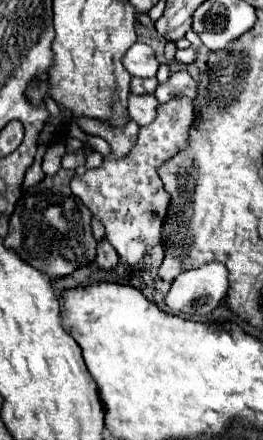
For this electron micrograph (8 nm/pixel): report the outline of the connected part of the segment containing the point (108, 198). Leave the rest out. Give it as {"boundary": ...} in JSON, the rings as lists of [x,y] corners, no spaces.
{"boundary":[[[174,98],[158,106],[158,116],[152,124],[142,126],[138,140],[132,150],[118,158],[114,152],[104,156],[104,162],[98,168],[86,170],[84,176],[74,176],[70,188],[86,208],[98,218],[106,228],[106,240],[118,252],[120,262],[136,264],[144,258],[148,248],[162,242],[162,224],[168,214],[170,194],[164,190],[164,184],[158,176],[158,168],[166,164],[172,156],[188,148],[190,128],[196,120],[194,100]]]}

